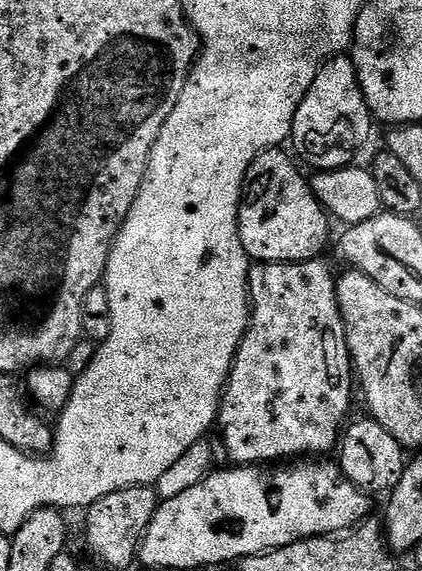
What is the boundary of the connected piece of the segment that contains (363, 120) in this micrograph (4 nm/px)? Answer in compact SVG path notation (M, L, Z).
M339 55L328 59L326 64L320 68L316 80L310 86L309 92L306 93L305 100L298 106L297 115L294 117L291 142L295 144L298 152L296 155L313 166L316 171L339 170L354 161L353 156L368 140L371 134L371 126L374 127L374 124L371 110L360 90L355 63L348 55Z

